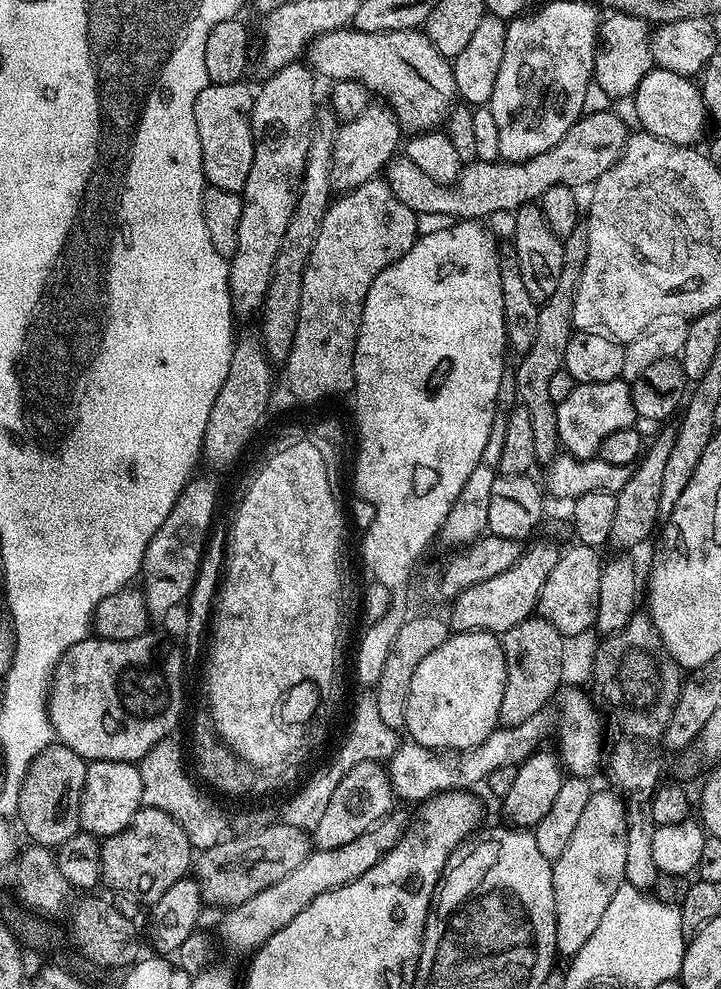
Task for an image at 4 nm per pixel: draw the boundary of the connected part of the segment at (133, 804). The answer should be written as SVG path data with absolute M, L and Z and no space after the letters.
M93 760L86 770L85 788L81 792L81 824L83 831L97 838L113 836L126 826L134 818L134 814L142 807L142 774L139 767L131 760Z

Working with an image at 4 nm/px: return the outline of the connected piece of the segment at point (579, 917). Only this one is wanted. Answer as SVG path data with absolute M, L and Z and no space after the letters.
M593 791L562 855L552 861L554 902L556 903L556 951L571 958L586 946L590 934L598 930L610 898L625 883L626 826L622 819L622 800L615 791Z

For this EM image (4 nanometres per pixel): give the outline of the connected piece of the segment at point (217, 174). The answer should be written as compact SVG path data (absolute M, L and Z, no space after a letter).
M247 83L238 84L209 84L202 90L202 94L198 94L198 98L194 102L194 122L198 122L198 138L202 142L202 166L204 167L205 181L211 187L221 188L222 190L230 190L231 192L243 193L246 186L246 178L250 178L250 162L254 162L254 138L252 137L252 102L254 99L253 89L247 88Z

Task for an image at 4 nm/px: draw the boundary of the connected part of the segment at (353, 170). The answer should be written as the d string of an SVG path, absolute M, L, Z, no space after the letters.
M370 102L358 118L343 121L336 130L332 155L332 187L336 190L357 188L367 180L375 180L387 169L402 144L402 129L387 103Z

